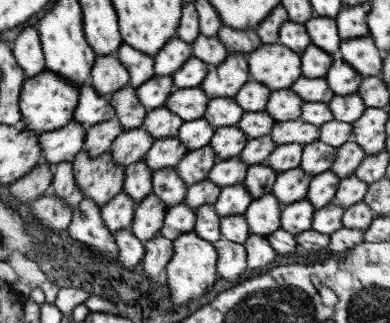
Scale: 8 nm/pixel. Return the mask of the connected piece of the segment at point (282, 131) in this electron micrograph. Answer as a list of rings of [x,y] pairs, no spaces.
[[[301,120],[274,122],[268,135],[277,146],[281,144],[299,144],[301,146],[317,141],[318,128]]]

